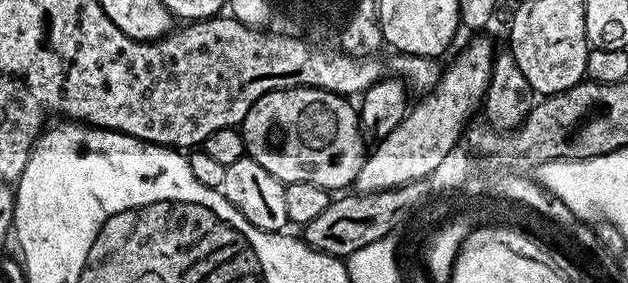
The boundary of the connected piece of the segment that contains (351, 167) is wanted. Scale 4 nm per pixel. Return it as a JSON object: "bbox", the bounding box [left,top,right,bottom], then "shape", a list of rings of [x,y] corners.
{"bbox":[242,88,366,190],"shape":[[[321,88],[274,90],[258,98],[246,114],[242,125],[244,151],[251,160],[258,162],[258,166],[262,166],[262,170],[270,170],[270,174],[284,184],[310,182],[329,190],[352,186],[366,157],[366,137],[361,131],[357,109],[348,104],[351,103],[345,97]]]}

